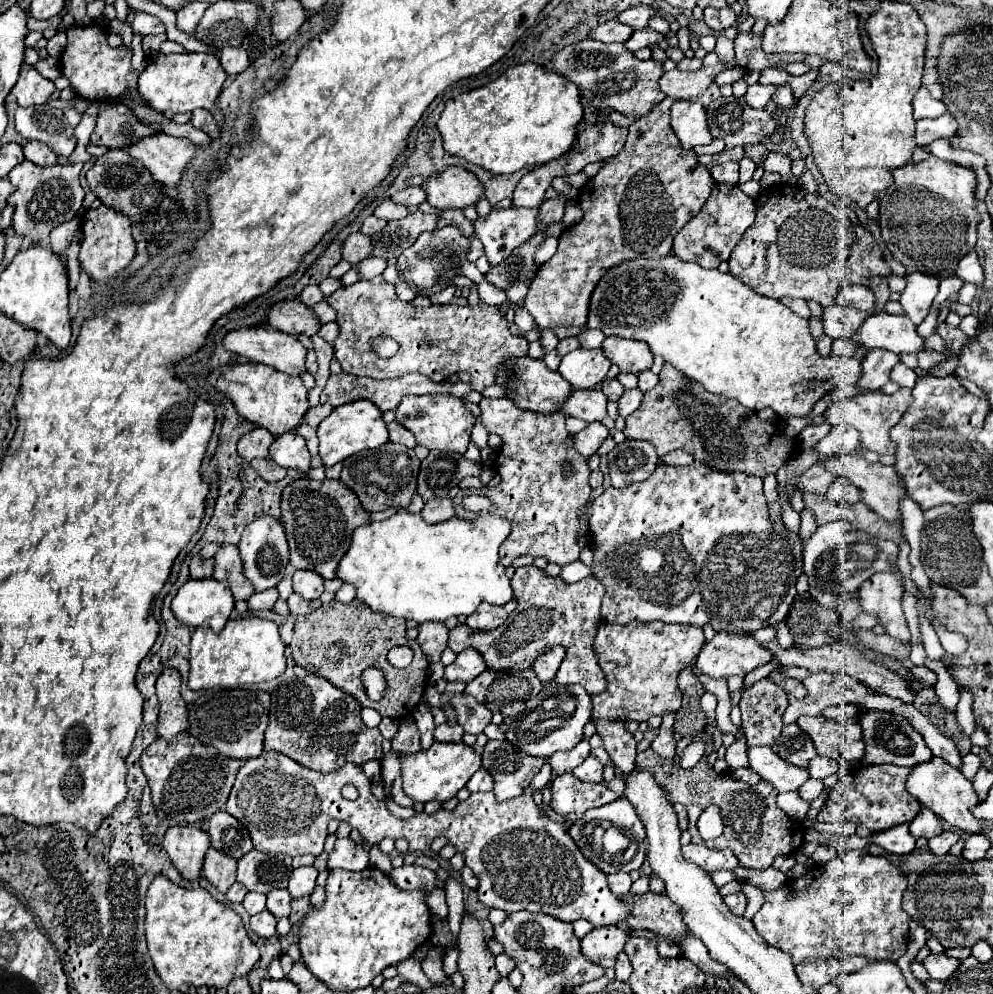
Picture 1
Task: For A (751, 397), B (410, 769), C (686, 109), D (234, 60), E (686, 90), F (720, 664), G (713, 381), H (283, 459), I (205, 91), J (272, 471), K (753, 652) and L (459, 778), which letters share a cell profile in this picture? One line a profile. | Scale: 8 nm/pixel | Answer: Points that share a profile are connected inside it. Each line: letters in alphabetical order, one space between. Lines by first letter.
A G
B L
C
D
E
F K
H
I
J

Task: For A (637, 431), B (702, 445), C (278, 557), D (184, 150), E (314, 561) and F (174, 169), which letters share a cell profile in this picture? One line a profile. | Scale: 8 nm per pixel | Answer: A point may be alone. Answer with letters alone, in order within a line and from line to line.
A B
C
D F
E

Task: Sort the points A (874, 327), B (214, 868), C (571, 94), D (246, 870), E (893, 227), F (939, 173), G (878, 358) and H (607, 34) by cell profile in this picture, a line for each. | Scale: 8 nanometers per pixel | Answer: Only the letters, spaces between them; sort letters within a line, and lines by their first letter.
A
B
C
D
E F
G
H

